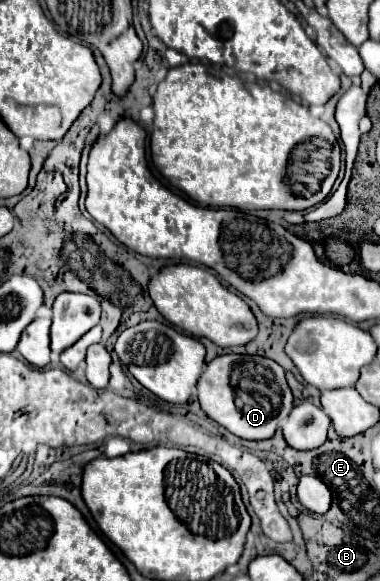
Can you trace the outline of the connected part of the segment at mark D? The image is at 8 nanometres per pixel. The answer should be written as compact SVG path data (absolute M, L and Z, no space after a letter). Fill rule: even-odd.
M221 355L203 371L199 383L199 403L207 417L241 439L269 439L293 407L291 389L285 383L285 371L263 357Z

